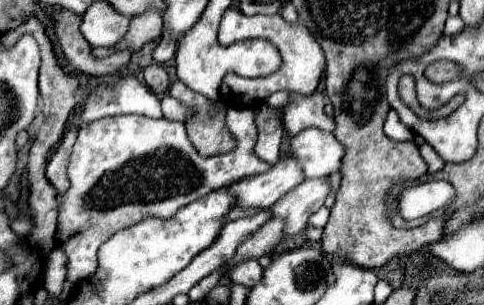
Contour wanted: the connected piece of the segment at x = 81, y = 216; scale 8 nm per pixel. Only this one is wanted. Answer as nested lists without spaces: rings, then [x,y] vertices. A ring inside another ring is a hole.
[[[229,108],[227,126],[237,138],[237,148],[211,158],[203,158],[195,152],[181,122],[125,114],[105,116],[83,126],[69,160],[71,188],[63,196],[57,196],[57,244],[69,258],[67,280],[77,284],[95,274],[99,246],[123,226],[139,222],[151,214],[171,218],[179,206],[201,198],[221,184],[225,186],[243,176],[269,170],[269,164],[253,154],[253,144],[257,142],[253,108]]]

